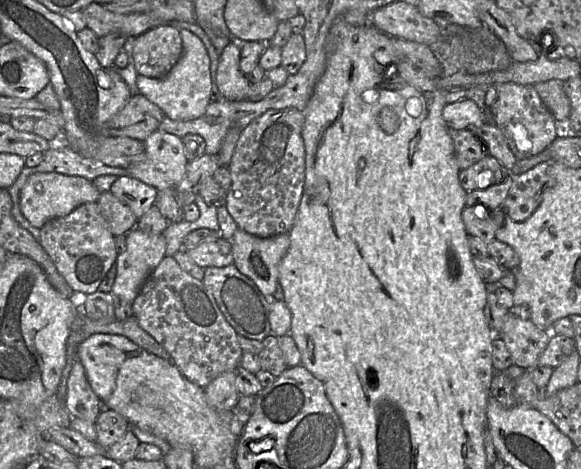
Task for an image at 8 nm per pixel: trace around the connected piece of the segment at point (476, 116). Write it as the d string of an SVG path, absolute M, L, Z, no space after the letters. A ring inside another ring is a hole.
M466 98L446 104L442 116L449 130L478 127L486 123L486 117L479 106L474 101Z

